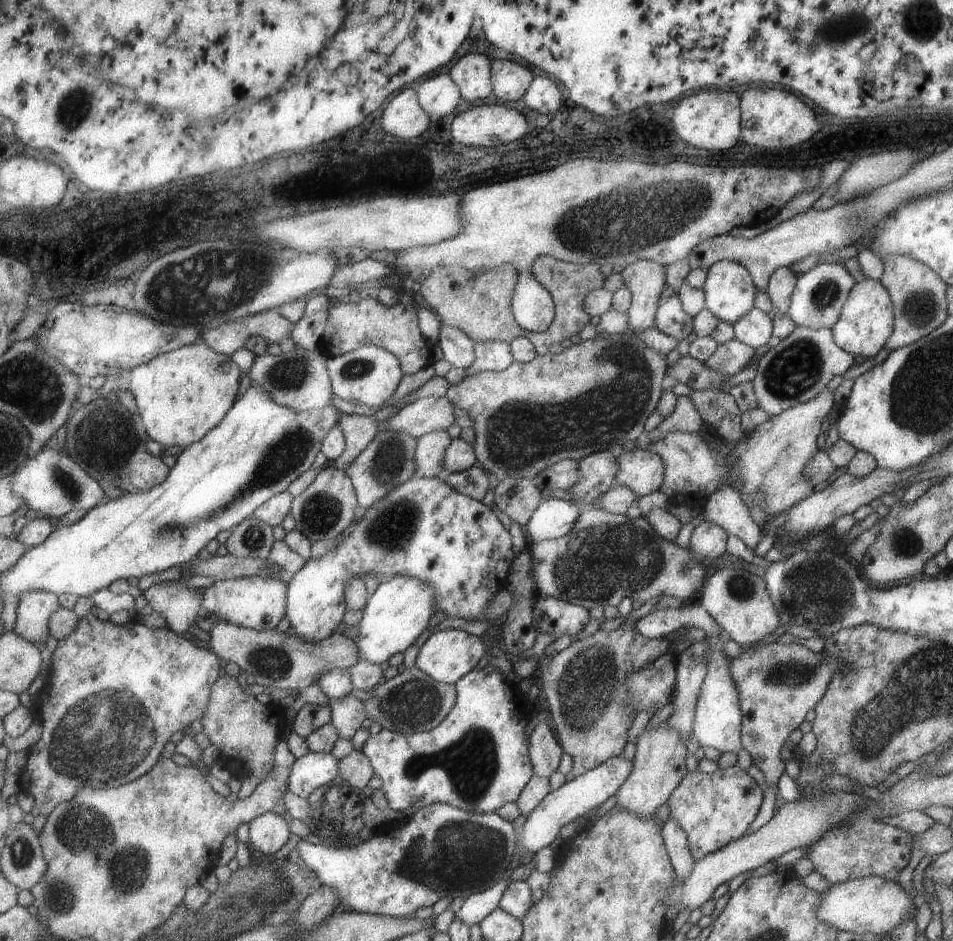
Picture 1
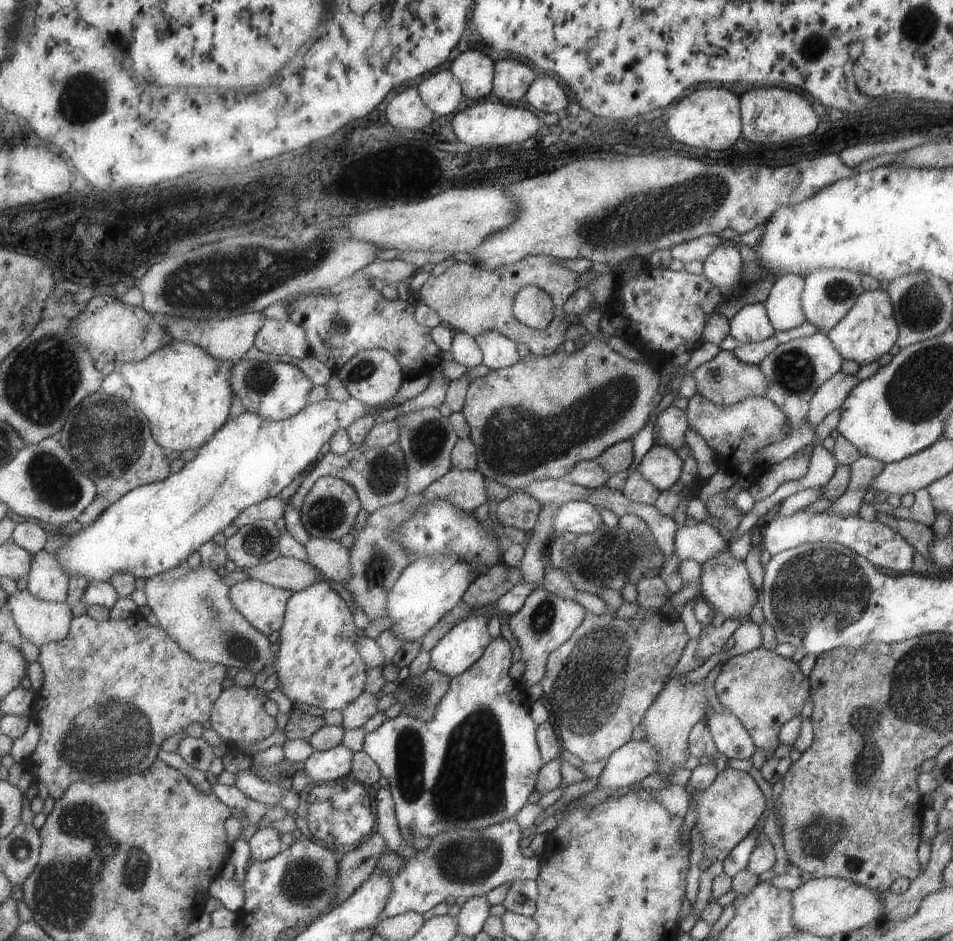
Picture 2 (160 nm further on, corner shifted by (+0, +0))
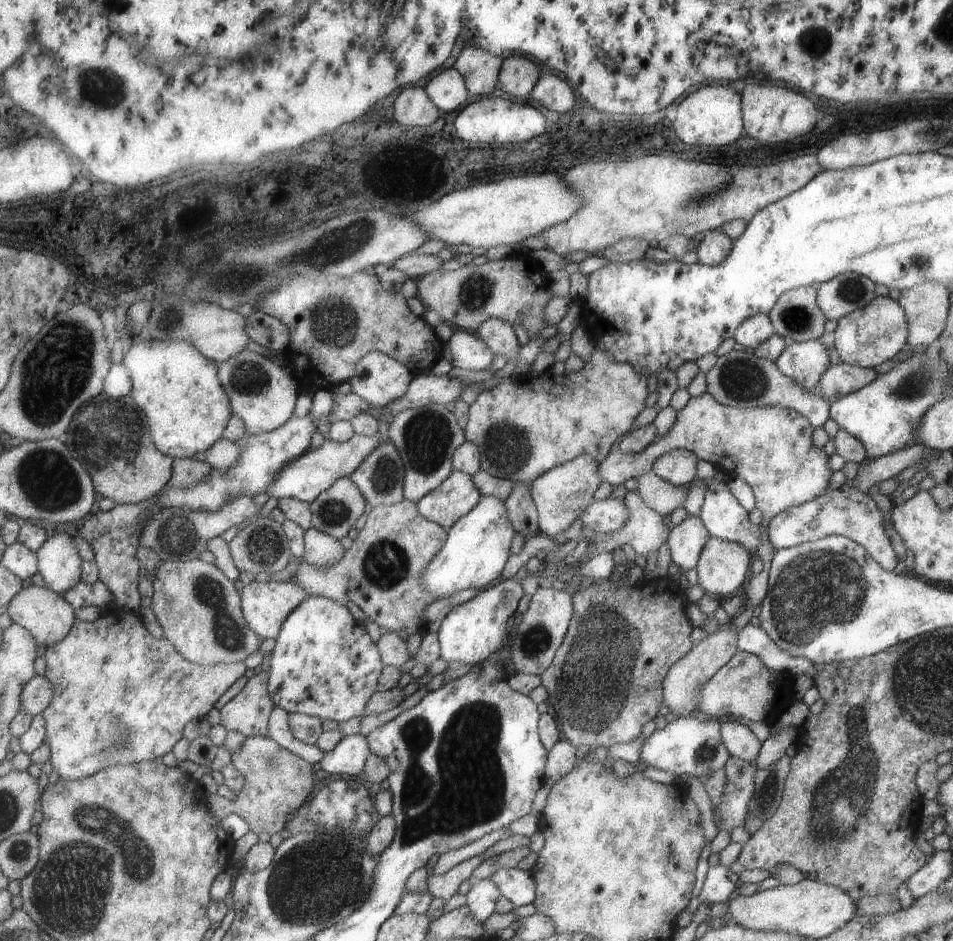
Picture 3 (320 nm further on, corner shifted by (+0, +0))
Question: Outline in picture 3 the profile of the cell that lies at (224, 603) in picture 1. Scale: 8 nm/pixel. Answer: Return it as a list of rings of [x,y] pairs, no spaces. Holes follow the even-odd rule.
[[[253,580],[241,592],[244,615],[250,627],[261,638],[274,638],[275,640],[279,638],[287,617],[309,596],[301,585],[291,581],[288,583],[279,581],[258,583]]]

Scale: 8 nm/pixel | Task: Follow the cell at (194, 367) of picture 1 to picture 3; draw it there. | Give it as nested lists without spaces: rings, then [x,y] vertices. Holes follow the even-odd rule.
[[[146,337],[125,349],[121,362],[129,368],[134,382],[132,398],[150,420],[152,439],[157,448],[174,459],[191,459],[197,452],[209,450],[224,438],[231,417],[234,415],[230,396],[219,378],[218,362],[207,358],[194,344],[187,341],[165,342]]]

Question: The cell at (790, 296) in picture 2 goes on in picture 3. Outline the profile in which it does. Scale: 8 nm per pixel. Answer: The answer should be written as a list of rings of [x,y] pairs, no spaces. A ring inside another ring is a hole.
[[[816,284],[785,290],[767,316],[774,333],[794,342],[816,340],[824,333],[826,319],[815,304]]]

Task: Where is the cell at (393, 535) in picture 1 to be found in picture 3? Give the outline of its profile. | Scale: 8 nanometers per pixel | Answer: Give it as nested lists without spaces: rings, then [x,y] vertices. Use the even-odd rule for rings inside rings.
[[[308,596],[288,617],[283,623],[282,631],[279,638],[276,640],[275,647],[270,657],[270,691],[276,705],[284,709],[287,713],[303,713],[304,715],[311,715],[314,717],[321,717],[323,720],[331,719],[336,720],[338,723],[343,720],[351,720],[353,716],[362,716],[366,708],[370,704],[370,700],[379,691],[378,684],[381,678],[385,663],[383,662],[381,651],[379,650],[378,643],[373,642],[371,634],[367,632],[365,624],[361,624],[355,619],[355,616],[349,612],[349,608],[340,603],[323,596]]]

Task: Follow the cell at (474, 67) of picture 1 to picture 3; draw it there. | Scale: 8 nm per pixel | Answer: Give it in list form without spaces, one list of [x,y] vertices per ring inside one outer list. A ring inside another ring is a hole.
[[[481,48],[463,50],[452,64],[463,76],[472,96],[487,96],[498,86],[498,74],[503,59],[499,54]]]

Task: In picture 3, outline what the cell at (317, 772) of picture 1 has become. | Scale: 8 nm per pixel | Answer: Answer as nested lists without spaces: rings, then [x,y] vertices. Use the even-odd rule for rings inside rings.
[[[346,735],[335,750],[327,753],[321,762],[321,768],[329,774],[363,776],[366,764],[374,752],[365,735]]]

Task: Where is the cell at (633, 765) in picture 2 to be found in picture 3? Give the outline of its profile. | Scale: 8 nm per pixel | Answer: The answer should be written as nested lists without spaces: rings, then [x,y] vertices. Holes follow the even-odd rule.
[[[687,715],[668,719],[663,729],[655,729],[643,742],[637,762],[643,761],[646,766],[654,766],[677,777],[683,773],[696,776],[703,783],[730,755],[720,739],[719,727],[719,721],[713,717],[699,720],[694,715]]]

